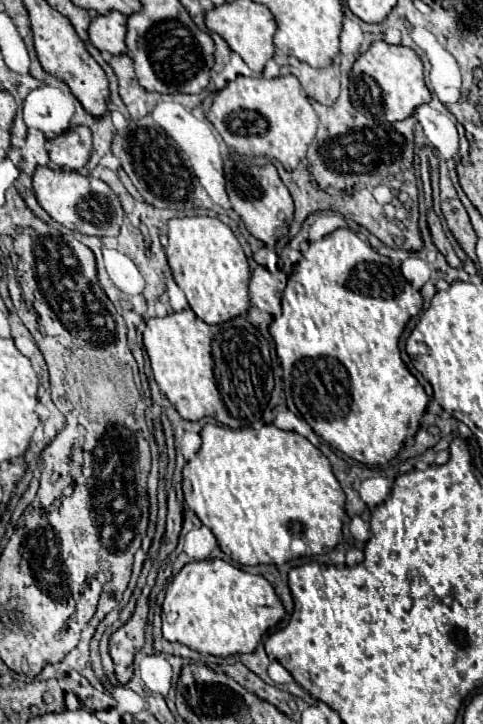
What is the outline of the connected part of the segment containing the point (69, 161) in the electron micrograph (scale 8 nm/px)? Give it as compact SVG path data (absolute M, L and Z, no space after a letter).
M85 126L71 128L49 142L49 158L65 170L81 170L91 152L91 132Z

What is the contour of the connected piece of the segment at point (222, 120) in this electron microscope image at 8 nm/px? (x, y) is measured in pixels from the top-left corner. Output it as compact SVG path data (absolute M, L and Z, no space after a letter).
M291 74L271 80L263 76L239 76L215 94L209 120L235 152L277 158L285 170L297 168L297 164L305 158L307 146L315 138L319 124L309 98L301 90L297 78Z

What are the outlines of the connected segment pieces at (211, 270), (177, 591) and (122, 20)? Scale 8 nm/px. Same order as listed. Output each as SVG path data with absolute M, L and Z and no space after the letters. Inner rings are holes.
M209 216L169 220L169 244L167 244L165 252L167 252L169 266L173 270L173 278L175 278L177 286L185 292L187 302L189 302L191 310L197 314L197 318L201 318L207 324L223 324L231 318L247 314L247 310L251 306L249 304L251 270L249 270L249 262L243 254L239 240L235 238L235 234L231 232L231 228L227 224L223 224L217 218L209 218Z
M201 560L189 562L181 568L177 576L173 576L171 584L165 590L163 602L163 638L169 642L179 642L197 650L199 654L213 654L213 656L233 656L253 652L261 640L261 636L275 624L279 624L285 616L285 608L277 598L275 590L263 576L243 572L229 562L223 560Z
M111 12L111 14L99 14L93 18L89 26L89 40L91 44L101 50L109 52L113 56L125 54L125 32L127 32L127 16L121 12Z

